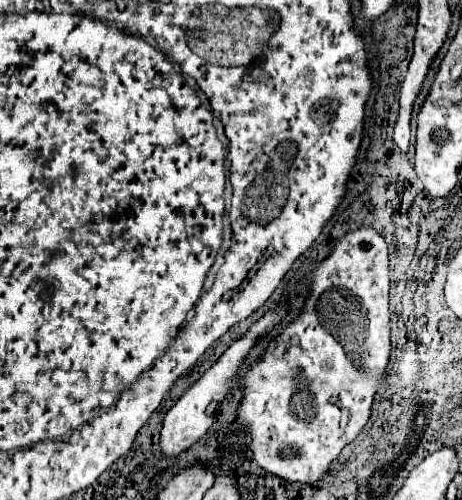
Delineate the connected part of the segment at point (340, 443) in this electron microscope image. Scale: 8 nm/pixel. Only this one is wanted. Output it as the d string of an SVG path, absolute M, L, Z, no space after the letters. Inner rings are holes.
M361 228L337 240L329 258L311 274L313 286L305 312L277 336L257 364L243 378L239 418L249 422L255 462L287 482L315 484L323 480L341 450L353 442L369 422L373 398L383 382L391 356L387 244L373 228Z

